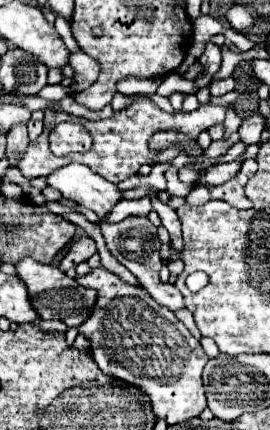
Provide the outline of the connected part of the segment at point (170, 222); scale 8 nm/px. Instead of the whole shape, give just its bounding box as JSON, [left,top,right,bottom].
[150,195,184,253]

